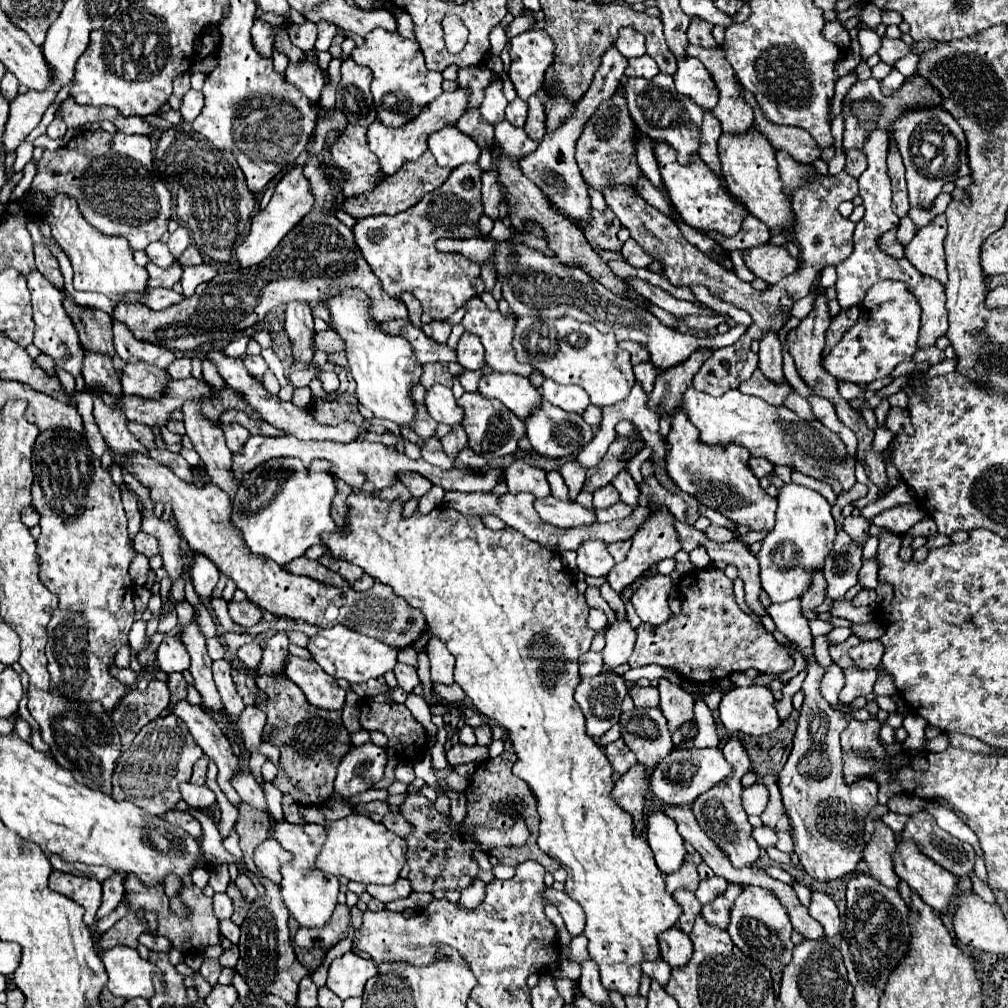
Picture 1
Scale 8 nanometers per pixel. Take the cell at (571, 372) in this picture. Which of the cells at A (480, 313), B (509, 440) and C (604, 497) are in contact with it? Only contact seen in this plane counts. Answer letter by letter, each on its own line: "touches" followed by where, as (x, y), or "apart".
A: touches (514, 349)
B: apart
C: apart

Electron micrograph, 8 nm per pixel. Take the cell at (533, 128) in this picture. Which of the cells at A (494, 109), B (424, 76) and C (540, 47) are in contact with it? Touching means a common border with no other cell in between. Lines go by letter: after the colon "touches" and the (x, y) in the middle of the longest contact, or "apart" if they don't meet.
A: apart
B: apart
C: touches (532, 95)

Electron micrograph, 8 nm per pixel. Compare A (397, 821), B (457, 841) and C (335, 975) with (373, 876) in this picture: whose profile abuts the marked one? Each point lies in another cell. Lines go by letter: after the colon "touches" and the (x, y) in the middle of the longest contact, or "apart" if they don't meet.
A: touches (391, 830)
B: touches (405, 850)
C: apart

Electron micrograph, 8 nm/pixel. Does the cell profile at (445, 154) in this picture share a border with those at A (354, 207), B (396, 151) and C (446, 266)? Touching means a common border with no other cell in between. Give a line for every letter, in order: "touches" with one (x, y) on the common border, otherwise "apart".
A: touches (437, 162)
B: touches (437, 131)
C: touches (464, 163)

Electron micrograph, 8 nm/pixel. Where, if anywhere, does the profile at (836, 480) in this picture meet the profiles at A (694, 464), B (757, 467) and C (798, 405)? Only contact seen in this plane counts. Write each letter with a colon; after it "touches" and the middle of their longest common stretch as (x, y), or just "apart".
A: touches (711, 443)
B: touches (764, 458)
C: touches (796, 413)

